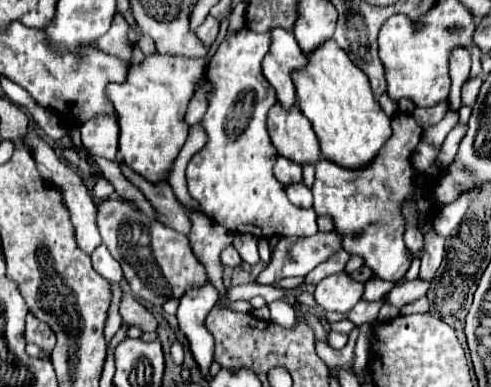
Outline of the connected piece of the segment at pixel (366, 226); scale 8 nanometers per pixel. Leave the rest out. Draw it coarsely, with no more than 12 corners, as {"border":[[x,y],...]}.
{"border":[[397,113],[369,163],[315,163],[313,209],[381,279],[409,269],[401,205],[437,211],[411,155],[423,129]]}

